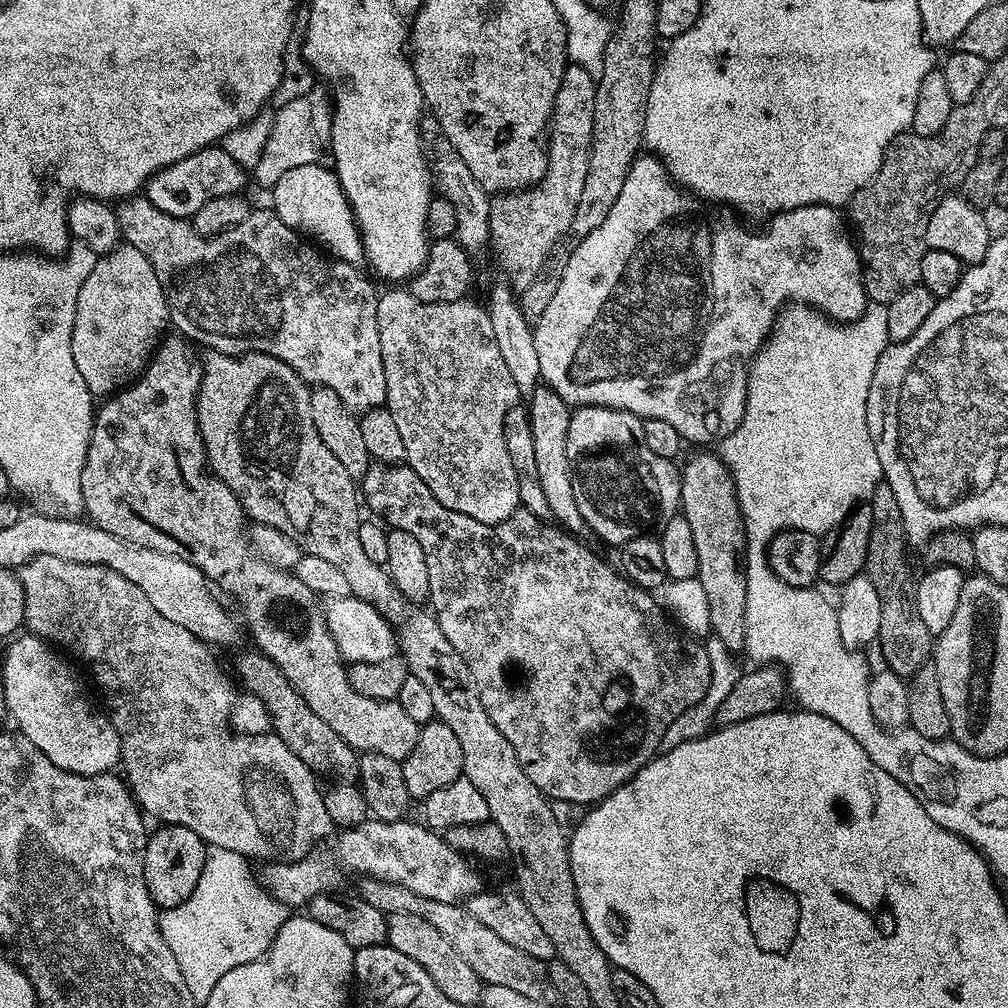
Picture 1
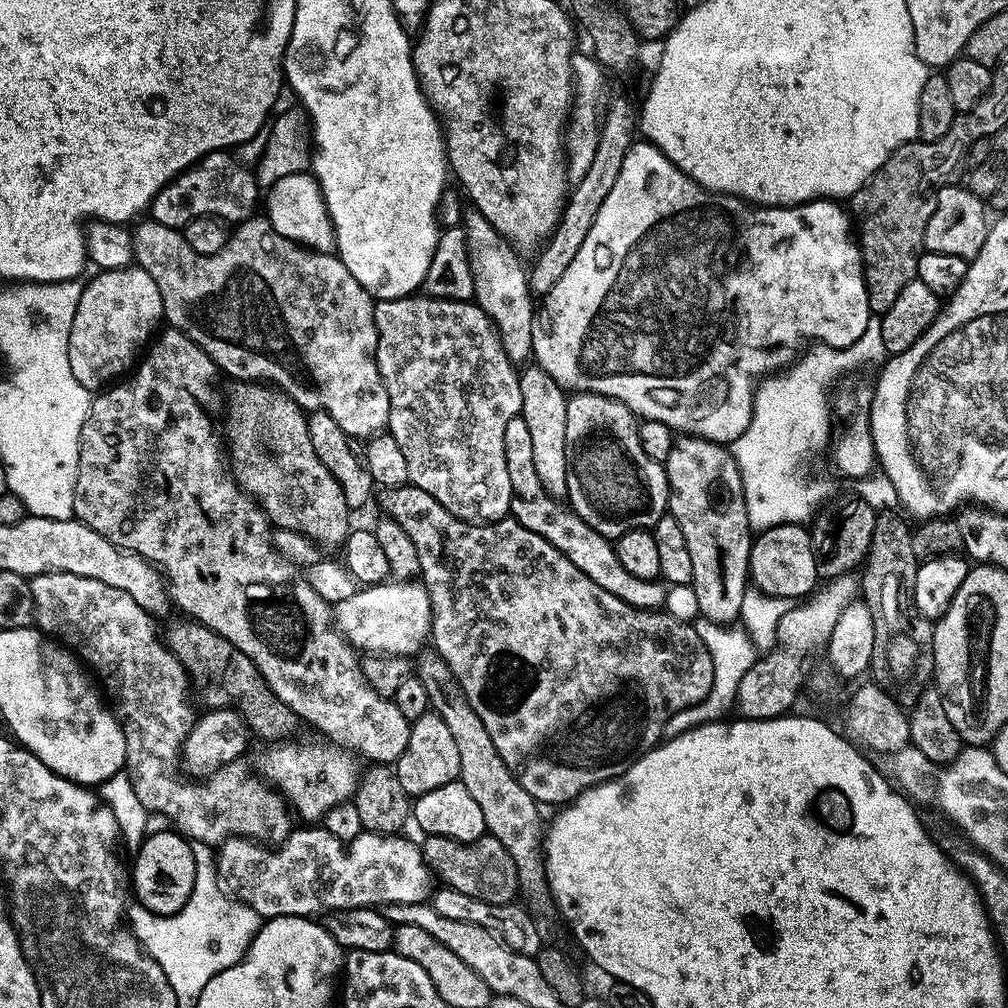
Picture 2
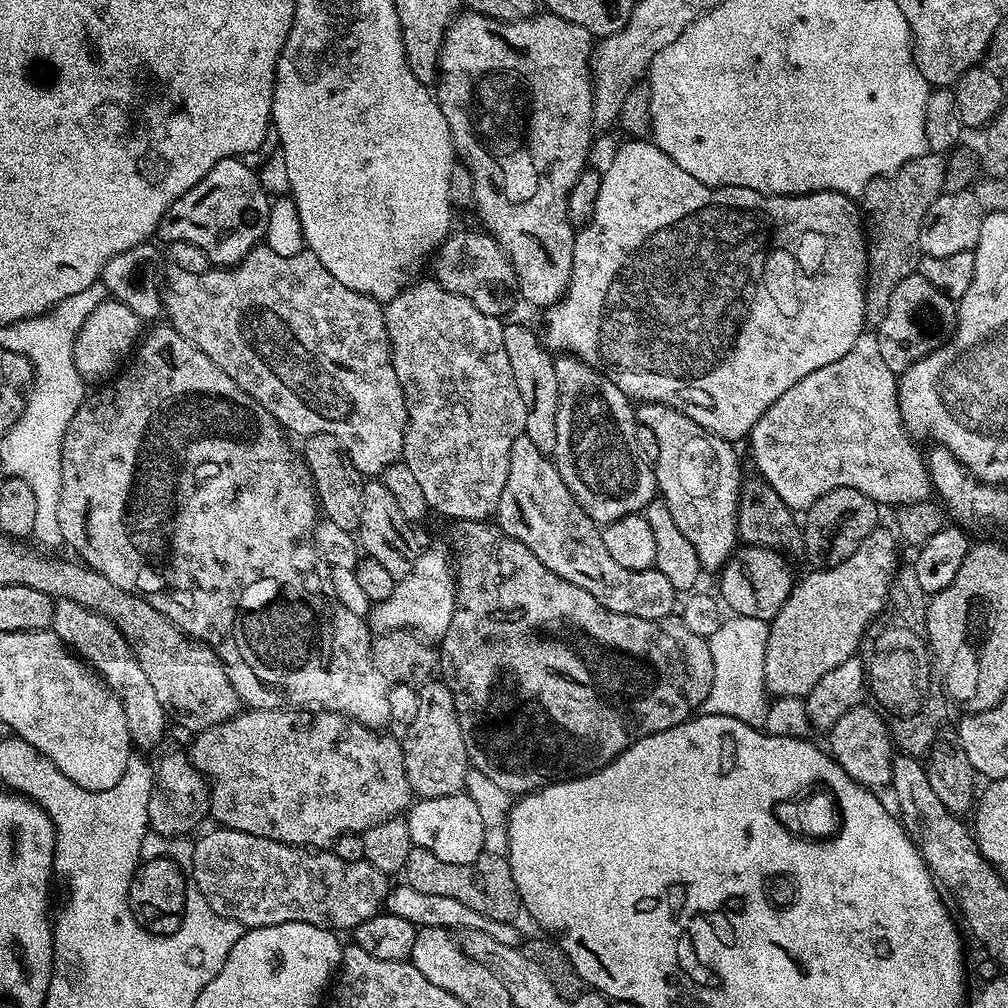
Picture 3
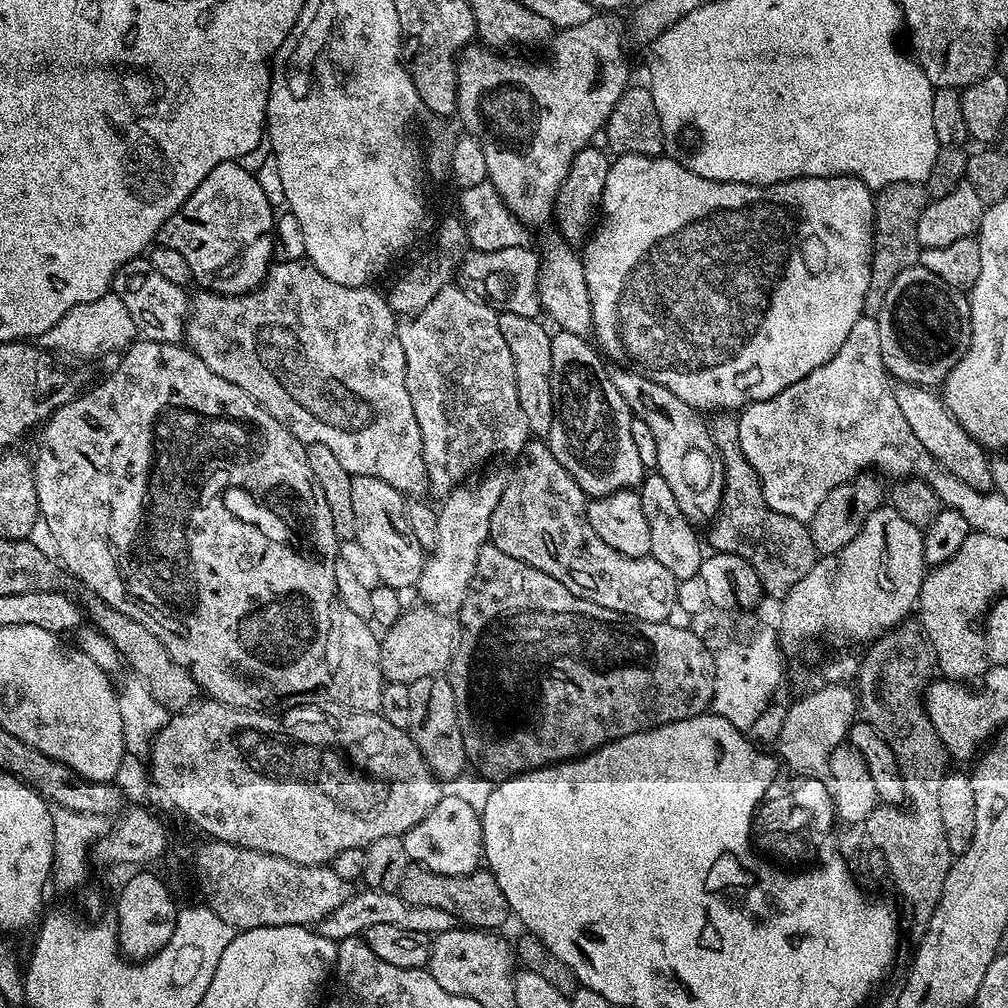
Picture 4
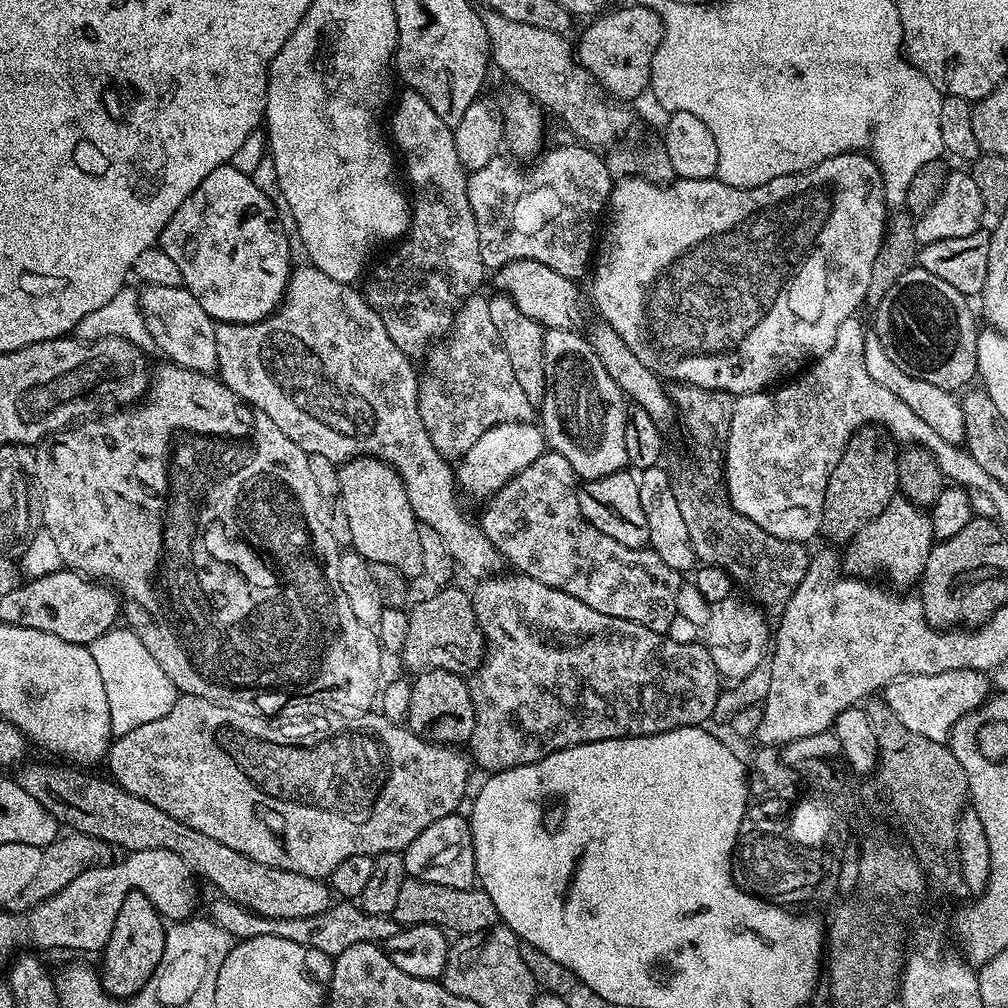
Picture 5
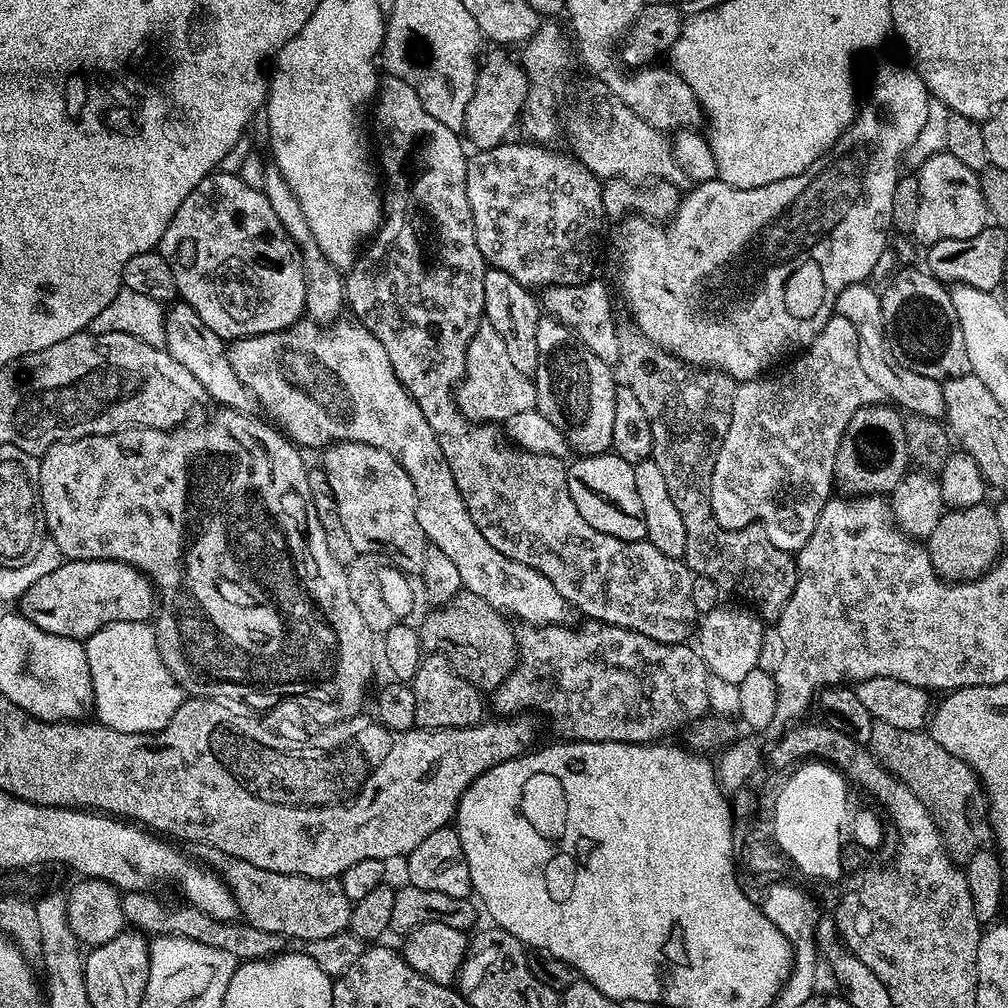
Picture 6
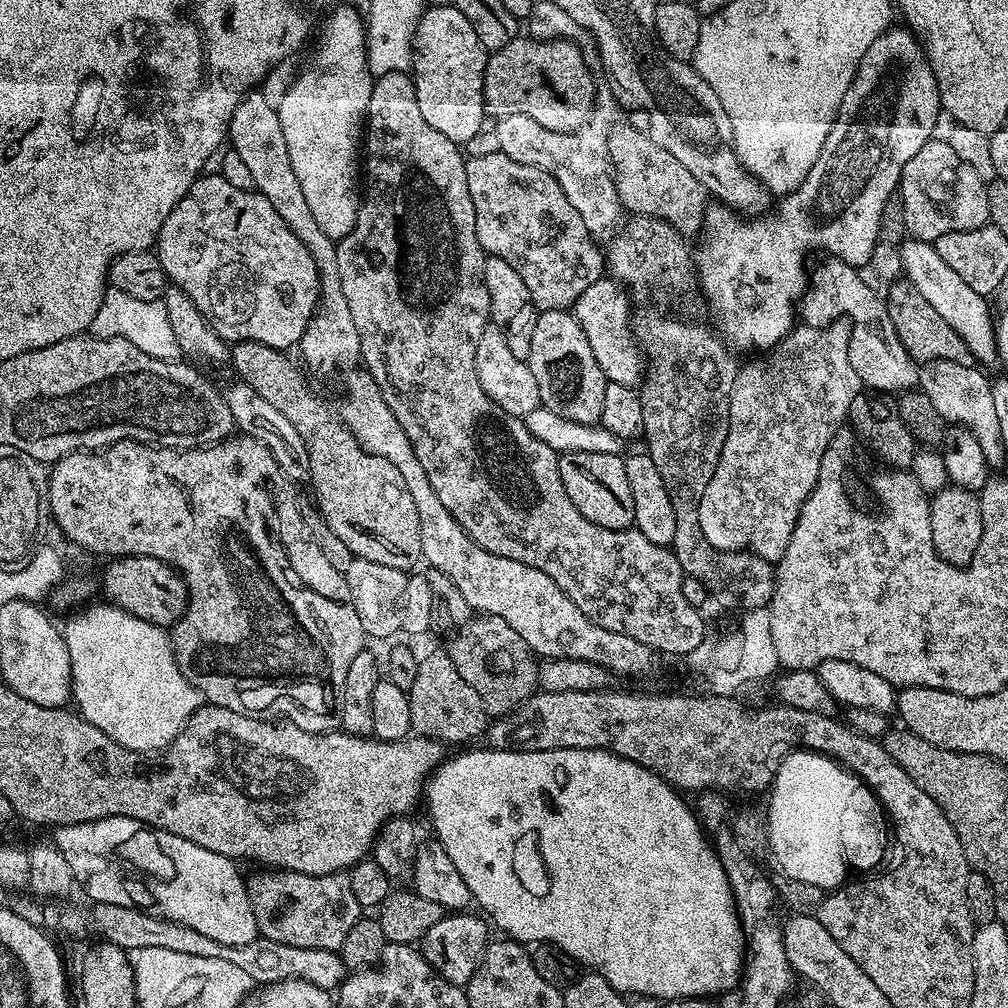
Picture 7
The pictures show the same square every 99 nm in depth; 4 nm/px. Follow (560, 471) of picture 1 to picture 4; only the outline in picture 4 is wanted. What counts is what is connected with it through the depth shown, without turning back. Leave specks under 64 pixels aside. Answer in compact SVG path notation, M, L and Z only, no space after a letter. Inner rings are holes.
M502 312L498 315L498 330L502 330L502 338L506 338L506 347L510 349L510 358L514 358L514 382L518 386L518 402L522 406L522 414L526 414L528 431L533 437L547 437L550 422L554 422L554 398L550 386L550 342L553 338L551 331L540 325L539 319L522 314Z

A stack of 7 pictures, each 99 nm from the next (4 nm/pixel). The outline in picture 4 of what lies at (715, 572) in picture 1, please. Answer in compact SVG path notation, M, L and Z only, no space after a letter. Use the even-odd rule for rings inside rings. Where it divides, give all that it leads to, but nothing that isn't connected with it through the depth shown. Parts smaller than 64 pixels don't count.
M624 366L615 370L617 372L613 371L611 378L618 394L622 394L622 402L626 402L635 419L646 422L646 427L654 434L654 442L658 442L655 471L666 478L682 514L694 526L707 525L715 520L724 493L724 463L718 446L714 446L714 438L705 417L697 409L682 402L678 394L666 390L666 386L646 378L641 372Z

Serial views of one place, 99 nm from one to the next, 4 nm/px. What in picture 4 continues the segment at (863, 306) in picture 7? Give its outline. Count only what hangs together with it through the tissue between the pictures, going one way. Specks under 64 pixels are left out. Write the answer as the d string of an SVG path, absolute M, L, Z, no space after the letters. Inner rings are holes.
M919 384L895 385L898 398L898 410L910 422L910 430L914 430L914 438L934 454L934 458L954 478L962 478L970 486L974 486L979 492L987 492L992 488L992 465L989 453L976 441L958 421L952 417L950 410L944 404L939 395L936 396L931 387Z

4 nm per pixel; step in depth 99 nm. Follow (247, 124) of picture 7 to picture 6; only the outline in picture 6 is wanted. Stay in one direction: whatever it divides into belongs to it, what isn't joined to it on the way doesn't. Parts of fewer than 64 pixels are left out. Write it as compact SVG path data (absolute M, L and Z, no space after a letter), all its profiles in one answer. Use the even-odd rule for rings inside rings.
M268 166L264 169L265 184L263 194L270 202L274 214L278 217L278 222L282 222L282 230L298 246L298 254L302 258L302 274L306 282L306 302L304 310L307 319L317 322L331 322L341 315L340 311L345 311L346 301L344 299L344 276L341 269L336 268L326 254L318 247L318 242L314 239L314 234L310 231L310 226L306 223L306 214L302 214L302 206L298 206L298 198L294 198L294 192L282 178L282 174L275 166Z

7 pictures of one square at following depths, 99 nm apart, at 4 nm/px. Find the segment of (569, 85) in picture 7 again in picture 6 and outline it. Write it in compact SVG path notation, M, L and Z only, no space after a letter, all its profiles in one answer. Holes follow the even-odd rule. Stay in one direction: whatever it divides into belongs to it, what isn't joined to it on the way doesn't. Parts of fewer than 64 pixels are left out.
M496 50L489 60L487 57L481 63L480 72L476 75L474 94L466 106L462 132L477 151L492 149L503 143L521 119L521 108L529 88L527 74L517 61L515 64L504 52L507 51Z

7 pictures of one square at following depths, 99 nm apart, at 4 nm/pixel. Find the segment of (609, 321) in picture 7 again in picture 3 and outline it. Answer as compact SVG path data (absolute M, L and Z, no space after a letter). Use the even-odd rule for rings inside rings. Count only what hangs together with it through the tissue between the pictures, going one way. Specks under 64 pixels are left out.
M453 231L444 239L443 244L434 253L434 279L437 284L450 290L450 294L458 294L474 306L478 306L482 314L503 317L508 308L508 296L504 291L515 281L516 271L508 261L507 254L500 248L500 243L488 235L487 231L479 231Z

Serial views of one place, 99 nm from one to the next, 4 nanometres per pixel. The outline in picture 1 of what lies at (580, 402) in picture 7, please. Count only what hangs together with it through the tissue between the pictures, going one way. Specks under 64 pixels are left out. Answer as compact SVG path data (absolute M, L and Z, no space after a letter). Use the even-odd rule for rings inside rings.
M576 408L566 436L566 458L572 471L574 498L585 525L593 528L608 544L619 546L630 538L659 533L680 512L681 469L666 458L658 458L646 446L644 420L621 408Z

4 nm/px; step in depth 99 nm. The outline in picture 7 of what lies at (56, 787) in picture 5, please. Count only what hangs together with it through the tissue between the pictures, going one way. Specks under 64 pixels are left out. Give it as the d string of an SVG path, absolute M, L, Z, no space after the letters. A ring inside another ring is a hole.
M283 870L260 871L264 872L249 875L246 880L260 936L265 940L286 942L286 946L339 952L346 942L346 934L362 919L362 907L351 890L349 873L311 876Z

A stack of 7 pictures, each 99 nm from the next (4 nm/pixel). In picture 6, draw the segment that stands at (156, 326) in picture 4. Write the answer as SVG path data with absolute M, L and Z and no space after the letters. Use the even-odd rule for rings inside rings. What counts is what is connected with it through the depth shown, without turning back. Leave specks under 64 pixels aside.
M183 302L169 303L164 314L164 329L164 348L172 355L174 362L186 366L186 370L190 370L194 378L198 378L209 401L217 400L220 408L233 408L235 412L251 413L257 407L250 390L246 390L246 386L238 382L238 374L234 374L234 369L230 367L225 340L214 334L214 330L210 330L210 326L202 322L202 318L198 318L198 310Z

